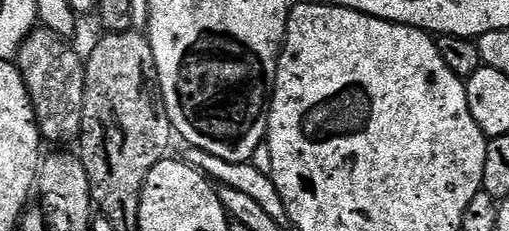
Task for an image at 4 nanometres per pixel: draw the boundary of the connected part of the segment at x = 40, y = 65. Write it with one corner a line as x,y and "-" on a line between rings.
34,29
23,38
16,54
16,66
30,95
38,134
45,142
66,143
82,134
84,59
68,44
49,30

